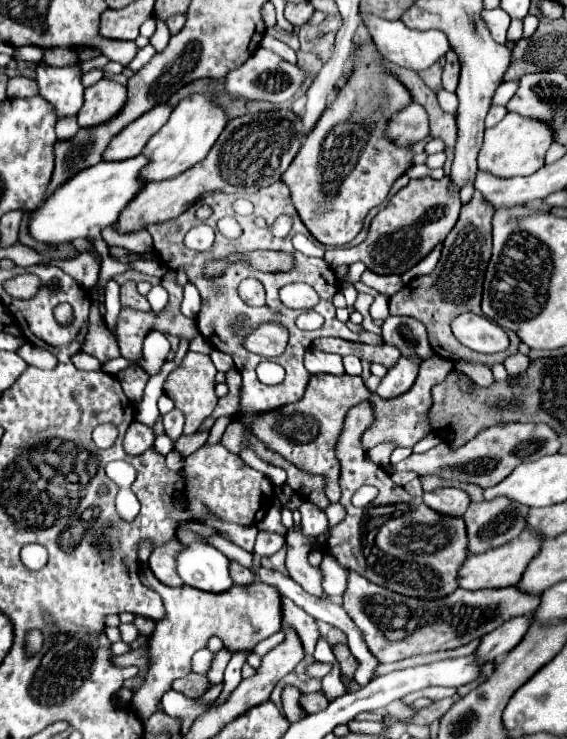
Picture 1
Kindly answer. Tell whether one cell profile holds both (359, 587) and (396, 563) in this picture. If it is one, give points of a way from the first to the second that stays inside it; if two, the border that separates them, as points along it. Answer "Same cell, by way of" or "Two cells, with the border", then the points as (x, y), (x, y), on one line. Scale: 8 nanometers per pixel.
Two cells, with the border (347, 571), (358, 572), (364, 578), (375, 582), (378, 586), (392, 590), (392, 592), (416, 598)

